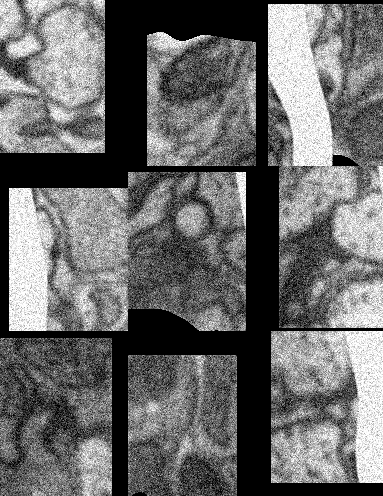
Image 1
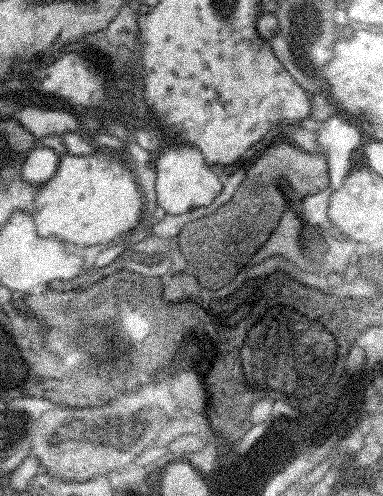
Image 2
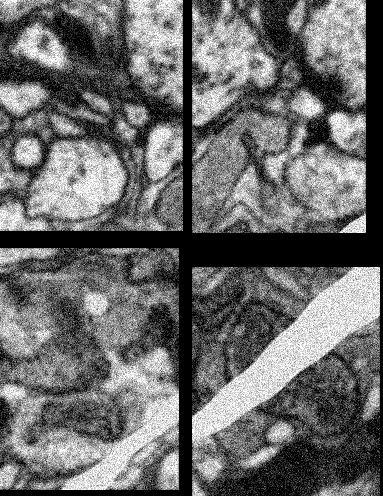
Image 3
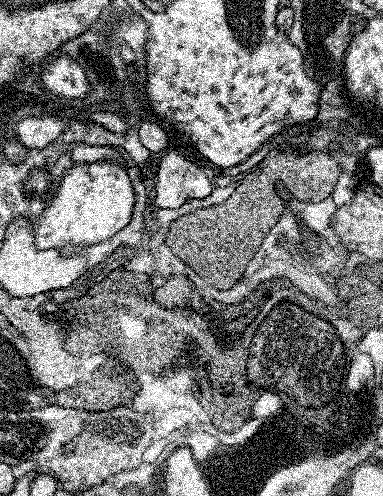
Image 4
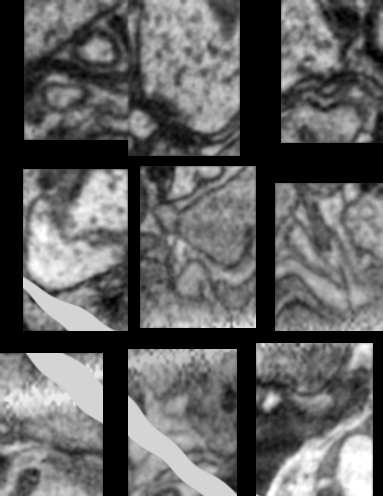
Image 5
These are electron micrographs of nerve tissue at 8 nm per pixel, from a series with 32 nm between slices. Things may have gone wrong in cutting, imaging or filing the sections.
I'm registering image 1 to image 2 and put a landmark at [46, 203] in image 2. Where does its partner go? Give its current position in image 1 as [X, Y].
[227, 216]

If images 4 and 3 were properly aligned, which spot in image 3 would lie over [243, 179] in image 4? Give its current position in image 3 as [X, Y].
[218, 133]

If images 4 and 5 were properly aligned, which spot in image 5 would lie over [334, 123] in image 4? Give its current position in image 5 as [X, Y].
[358, 79]

